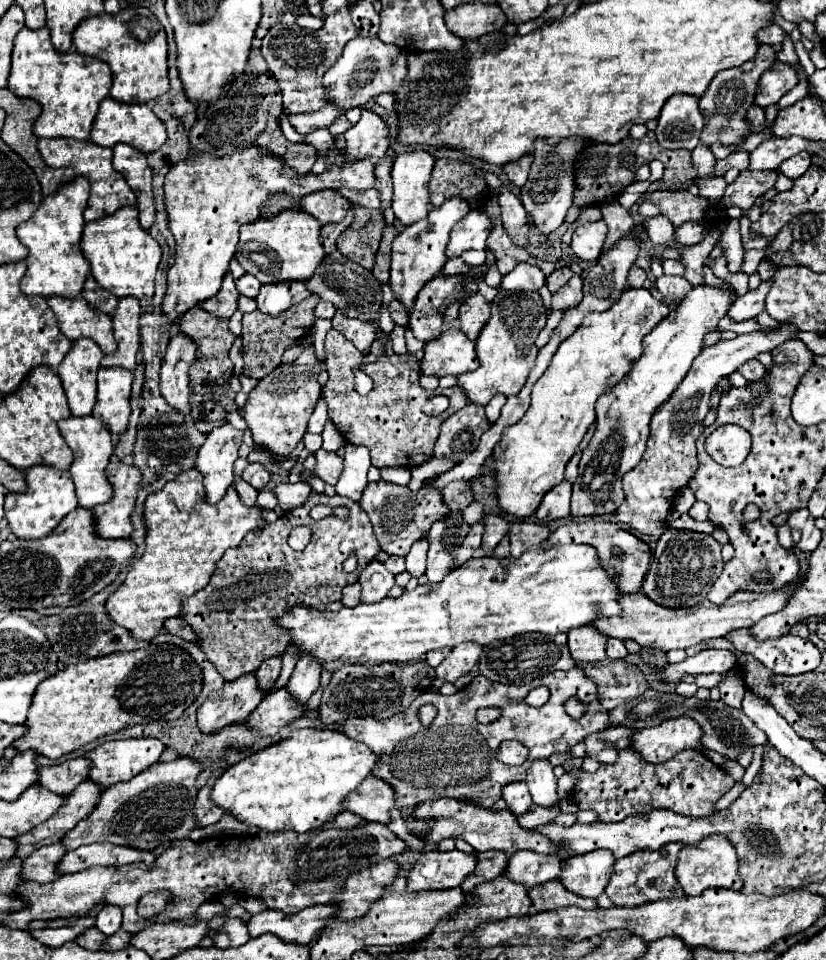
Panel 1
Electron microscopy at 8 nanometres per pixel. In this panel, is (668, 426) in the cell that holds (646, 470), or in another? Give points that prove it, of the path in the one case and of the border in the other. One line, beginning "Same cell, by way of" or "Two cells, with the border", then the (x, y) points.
Same cell, by way of (658, 448)

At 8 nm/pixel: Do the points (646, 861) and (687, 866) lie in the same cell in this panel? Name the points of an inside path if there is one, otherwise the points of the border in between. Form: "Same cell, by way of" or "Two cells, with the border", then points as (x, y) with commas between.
Two cells, with the border (683, 846), (678, 854), (678, 863), (676, 864), (674, 874), (685, 895)

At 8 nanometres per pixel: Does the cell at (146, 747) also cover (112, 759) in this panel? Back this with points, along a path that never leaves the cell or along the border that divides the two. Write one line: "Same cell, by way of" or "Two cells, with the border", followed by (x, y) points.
Same cell, by way of (127, 754)

